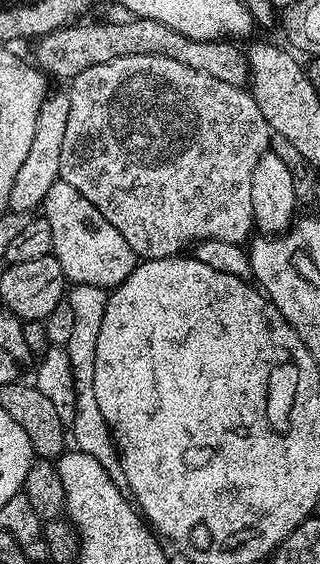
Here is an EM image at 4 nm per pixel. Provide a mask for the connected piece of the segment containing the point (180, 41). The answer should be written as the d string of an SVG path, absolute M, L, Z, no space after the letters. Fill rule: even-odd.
M126 18L115 24L82 24L75 22L65 28L58 28L37 41L34 48L33 63L41 68L47 77L59 76L63 82L84 74L92 66L100 66L100 62L112 62L112 58L128 58L132 54L152 54L172 58L172 62L184 62L184 66L192 66L192 70L200 70L204 74L212 74L212 78L220 78L220 82L228 82L228 86L243 87L250 79L250 62L245 51L240 52L235 43L221 40L193 40L172 26L164 26L164 22L156 22L152 18Z

